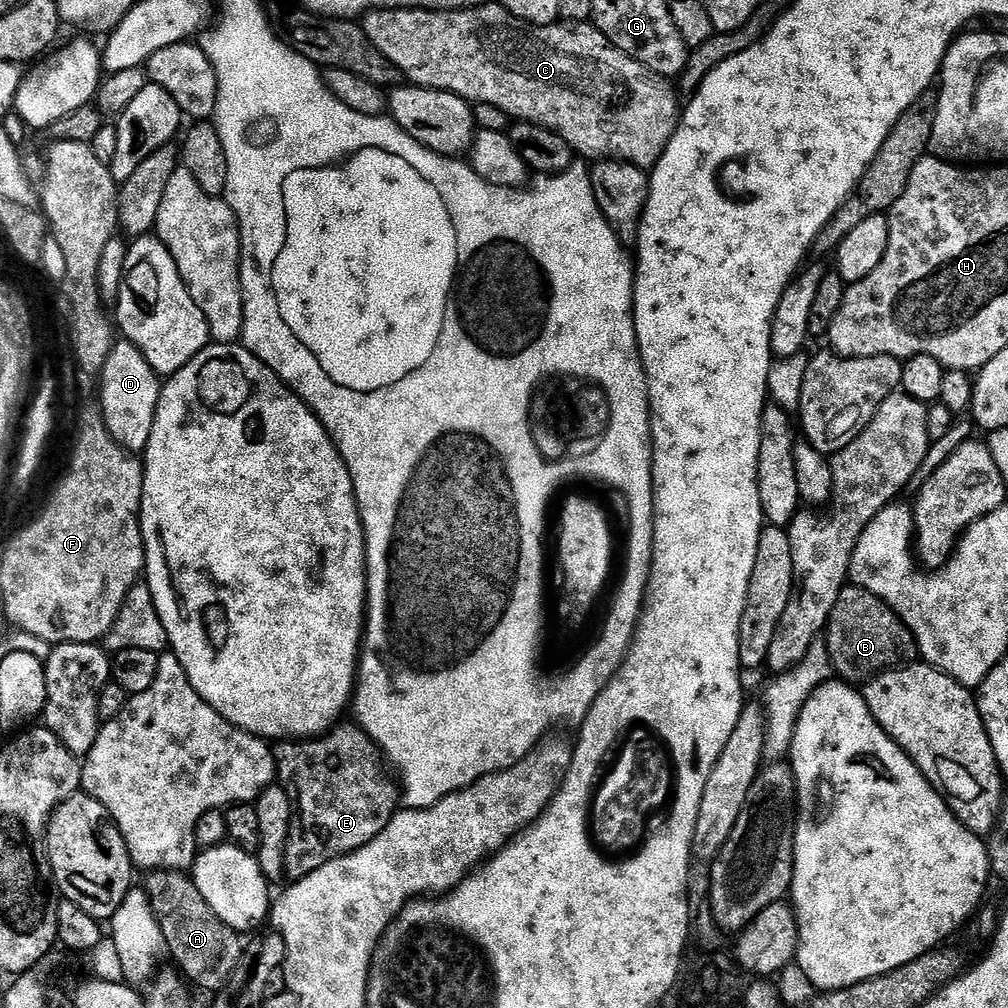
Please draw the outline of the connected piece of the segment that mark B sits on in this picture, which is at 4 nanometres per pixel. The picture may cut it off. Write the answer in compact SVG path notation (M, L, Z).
M846 586L842 590L830 614L826 629L826 645L835 675L848 682L864 682L873 676L879 676L881 672L888 671L889 668L901 667L909 659L907 656L914 652L912 631L900 621L899 616L883 600L879 600L865 588L855 586Z

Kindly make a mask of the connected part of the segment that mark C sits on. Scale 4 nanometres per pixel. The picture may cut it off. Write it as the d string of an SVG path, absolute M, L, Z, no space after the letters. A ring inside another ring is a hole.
M480 3L477 8L385 8L378 12L367 13L363 17L362 27L368 35L368 40L391 64L396 67L405 77L408 76L413 85L418 88L437 88L440 92L452 92L463 100L473 105L489 104L498 106L509 118L515 118L520 122L529 124L541 124L544 128L554 130L566 142L570 142L573 153L589 156L589 161L601 160L626 160L629 164L637 164L645 170L651 169L660 161L660 155L666 150L670 138L676 133L678 123L678 108L676 112L676 92L672 89L673 81L667 76L660 76L654 70L650 70L642 62L638 62L632 56L626 55L621 48L615 48L596 27L588 22L557 22L537 26L525 24L523 20L516 19L503 3L488 4Z

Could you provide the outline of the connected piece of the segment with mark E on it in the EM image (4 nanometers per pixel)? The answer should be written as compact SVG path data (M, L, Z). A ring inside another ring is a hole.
M337 723L323 736L299 742L280 742L274 748L278 780L292 803L292 825L288 831L288 844L284 847L284 863L293 881L309 876L327 860L344 856L347 852L357 852L369 844L388 825L398 808L398 788L392 785L391 778L384 773L385 761L375 739L359 724L344 723Z

